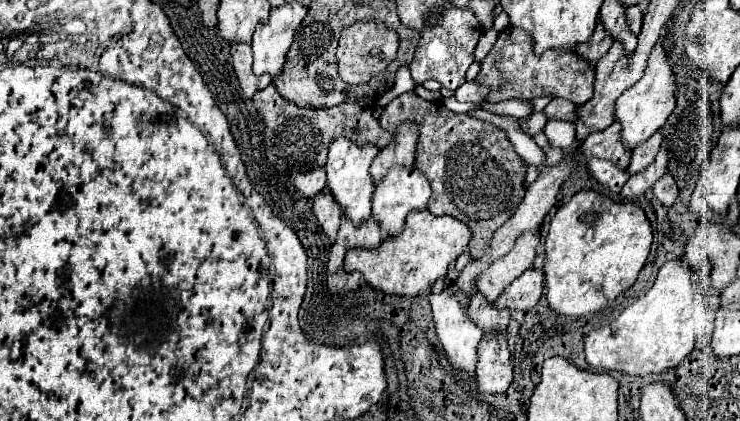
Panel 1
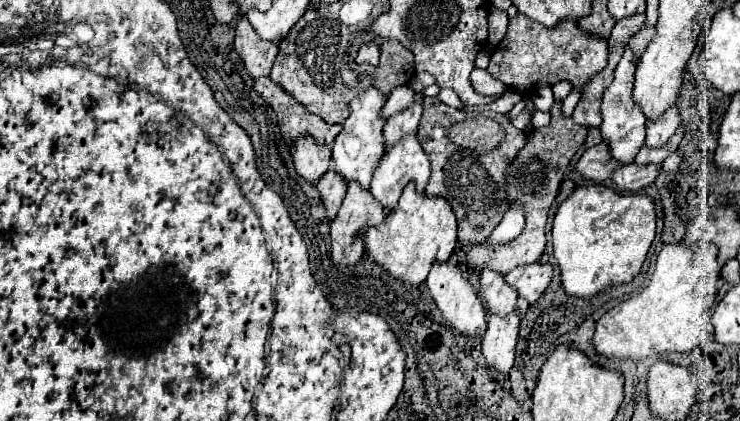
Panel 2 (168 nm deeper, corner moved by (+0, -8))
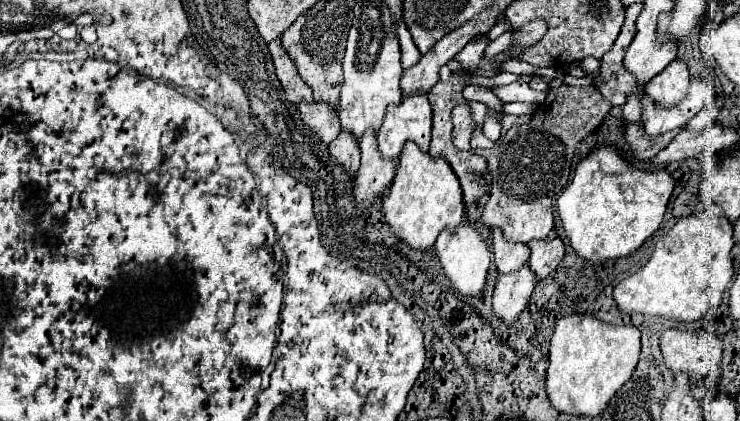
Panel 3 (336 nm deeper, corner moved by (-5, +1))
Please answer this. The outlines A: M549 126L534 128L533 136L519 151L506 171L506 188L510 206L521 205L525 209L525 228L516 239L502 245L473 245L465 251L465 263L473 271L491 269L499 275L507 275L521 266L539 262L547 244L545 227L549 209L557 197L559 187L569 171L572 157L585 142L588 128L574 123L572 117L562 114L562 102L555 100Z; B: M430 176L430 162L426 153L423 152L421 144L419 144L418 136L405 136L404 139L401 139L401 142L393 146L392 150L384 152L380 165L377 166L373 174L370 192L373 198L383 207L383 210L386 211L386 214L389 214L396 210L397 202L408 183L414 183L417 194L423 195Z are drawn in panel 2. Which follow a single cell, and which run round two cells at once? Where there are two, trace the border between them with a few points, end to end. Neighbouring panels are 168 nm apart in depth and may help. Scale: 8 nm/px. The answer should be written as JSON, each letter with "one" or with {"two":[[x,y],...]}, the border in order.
{"A":"one","B":"one"}

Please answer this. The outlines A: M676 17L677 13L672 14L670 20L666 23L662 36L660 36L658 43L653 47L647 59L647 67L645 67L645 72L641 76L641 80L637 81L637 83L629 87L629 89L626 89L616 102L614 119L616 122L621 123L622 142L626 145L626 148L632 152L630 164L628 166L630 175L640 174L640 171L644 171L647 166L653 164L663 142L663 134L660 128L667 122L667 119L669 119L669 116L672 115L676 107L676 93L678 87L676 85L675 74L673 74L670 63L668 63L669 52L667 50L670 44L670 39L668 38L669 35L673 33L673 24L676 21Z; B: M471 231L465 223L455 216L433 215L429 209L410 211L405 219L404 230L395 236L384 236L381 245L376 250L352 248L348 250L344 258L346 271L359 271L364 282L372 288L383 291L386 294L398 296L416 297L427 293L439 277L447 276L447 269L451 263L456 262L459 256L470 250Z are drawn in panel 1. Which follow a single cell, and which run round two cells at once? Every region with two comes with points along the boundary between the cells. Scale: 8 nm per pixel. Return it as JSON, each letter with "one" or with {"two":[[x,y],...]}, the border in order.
{"A":{"two":[[659,130],[655,130],[632,152]]},"B":"one"}

